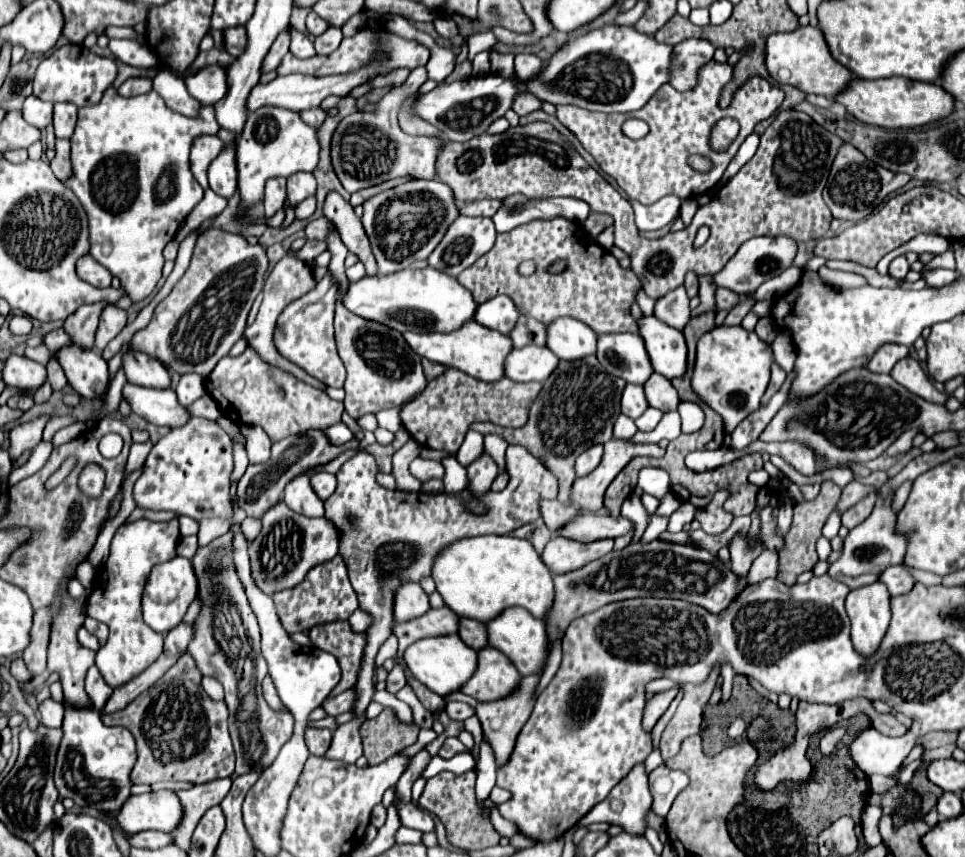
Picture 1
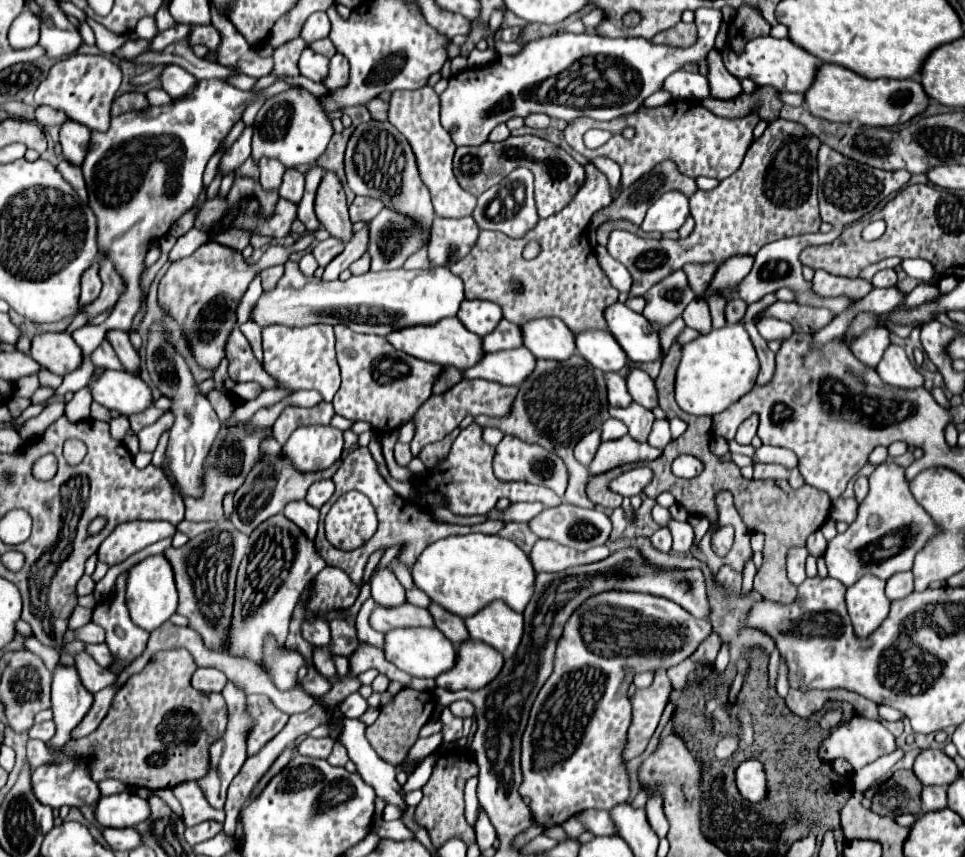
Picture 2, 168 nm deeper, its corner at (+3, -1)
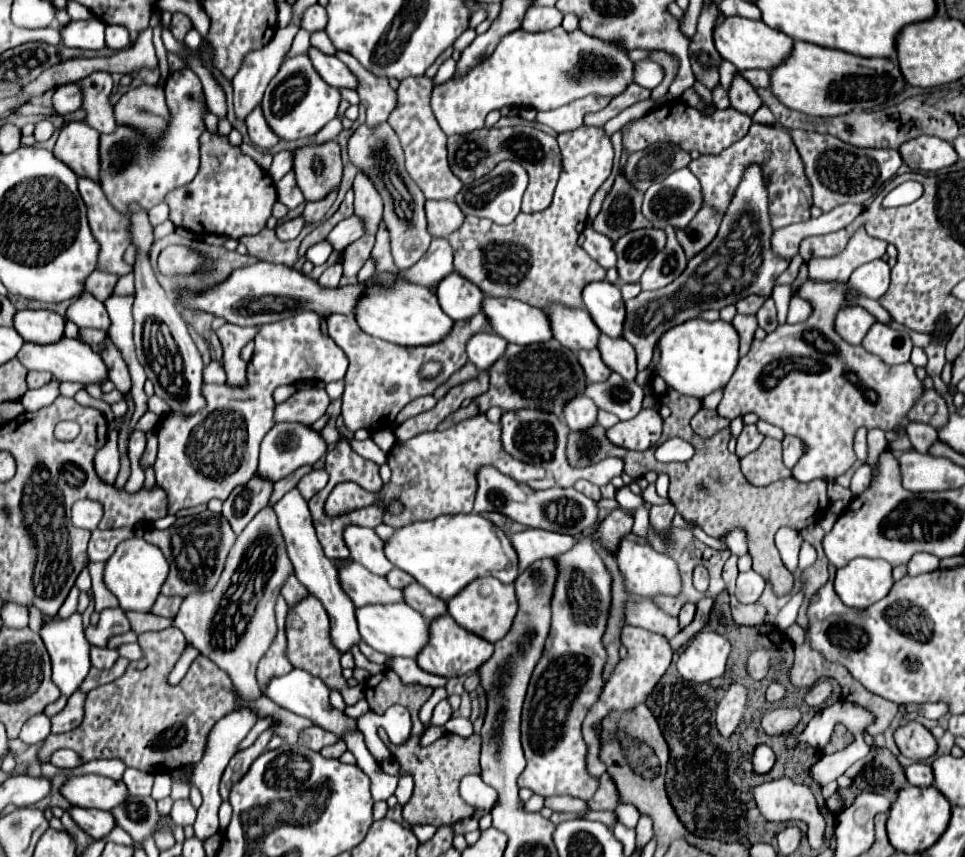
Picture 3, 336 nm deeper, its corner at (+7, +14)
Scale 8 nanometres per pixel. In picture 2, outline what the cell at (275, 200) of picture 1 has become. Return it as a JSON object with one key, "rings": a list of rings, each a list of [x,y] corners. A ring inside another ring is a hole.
{"rings":[[[264,158],[262,162],[258,162],[260,166],[260,184],[264,188],[274,188],[278,190],[278,186],[282,184],[282,174],[286,168],[282,168],[280,160],[274,158]]]}

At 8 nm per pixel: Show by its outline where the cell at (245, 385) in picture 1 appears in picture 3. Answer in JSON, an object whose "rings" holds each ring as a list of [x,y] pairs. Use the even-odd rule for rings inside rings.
{"rings":[[[300,389],[290,399],[276,405],[274,419],[300,421],[304,425],[312,425],[326,413],[328,405],[330,405],[330,399],[324,389]]]}

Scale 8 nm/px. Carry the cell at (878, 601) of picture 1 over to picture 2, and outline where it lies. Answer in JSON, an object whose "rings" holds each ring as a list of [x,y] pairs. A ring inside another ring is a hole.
{"rings":[[[862,576],[846,592],[848,614],[858,636],[870,636],[888,616],[890,600],[884,594],[884,580],[876,576]]]}

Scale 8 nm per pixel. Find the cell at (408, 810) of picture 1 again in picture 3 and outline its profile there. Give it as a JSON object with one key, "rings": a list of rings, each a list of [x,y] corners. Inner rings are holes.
{"rings":[[[292,669],[288,675],[282,675],[282,677],[274,677],[274,681],[270,681],[268,689],[264,691],[276,705],[284,707],[284,709],[290,709],[292,713],[296,715],[302,715],[306,719],[310,719],[314,725],[334,733],[336,737],[344,737],[346,733],[352,733],[356,731],[356,719],[348,717],[344,711],[338,711],[330,705],[330,689],[326,687],[326,683],[306,671],[300,671],[300,669]]]}

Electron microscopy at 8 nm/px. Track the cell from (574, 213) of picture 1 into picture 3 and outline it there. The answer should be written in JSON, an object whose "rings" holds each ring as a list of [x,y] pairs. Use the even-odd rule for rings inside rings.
{"rings":[[[500,161],[486,177],[480,177],[478,181],[462,187],[462,193],[458,193],[456,203],[464,211],[464,215],[474,215],[474,217],[486,217],[492,219],[498,225],[508,225],[516,219],[520,213],[520,203],[522,195],[528,187],[528,173],[518,161]]]}

